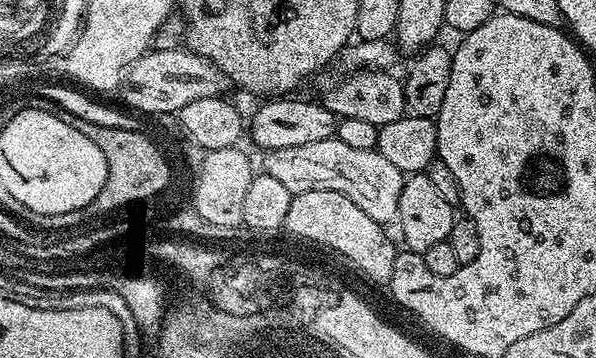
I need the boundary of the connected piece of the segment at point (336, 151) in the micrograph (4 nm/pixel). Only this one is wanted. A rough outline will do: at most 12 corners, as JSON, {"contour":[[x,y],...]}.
{"contour":[[335,138],[274,149],[263,171],[293,194],[330,190],[396,220],[405,173]]}

